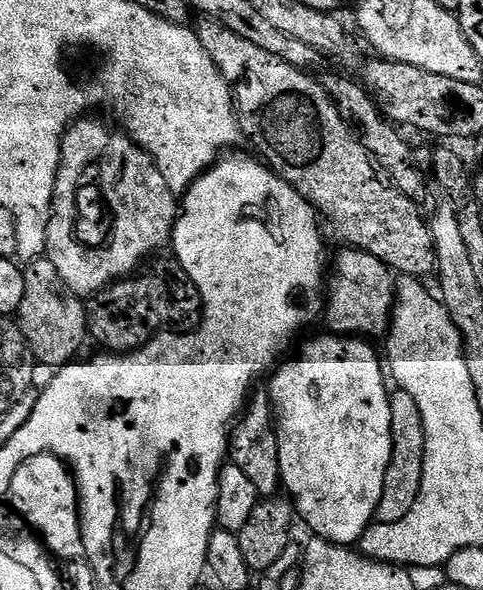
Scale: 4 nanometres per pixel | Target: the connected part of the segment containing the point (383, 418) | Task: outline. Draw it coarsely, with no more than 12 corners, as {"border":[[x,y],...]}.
{"border":[[368,339],[274,371],[281,483],[314,537],[353,546],[391,466]]}

